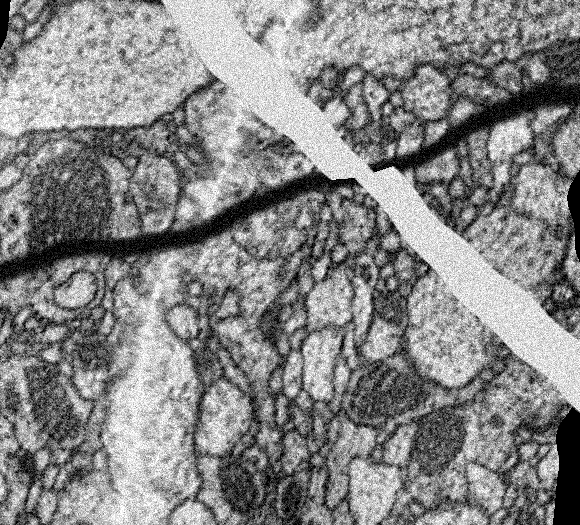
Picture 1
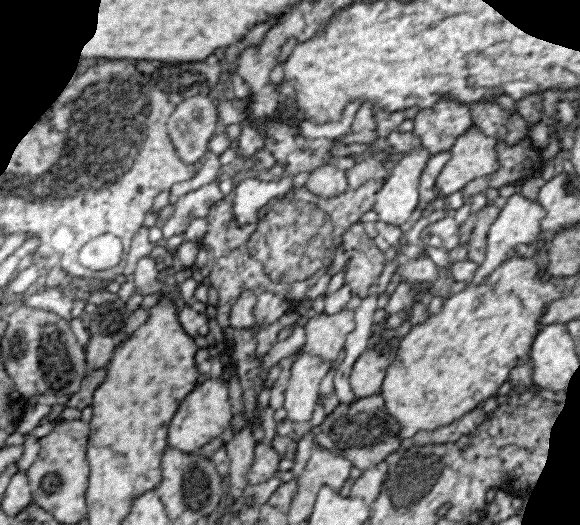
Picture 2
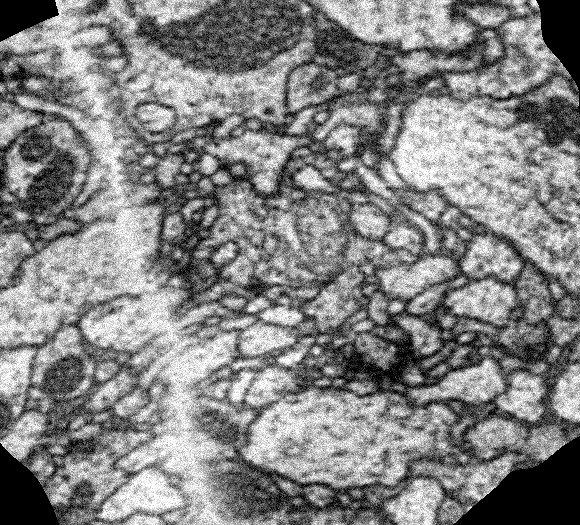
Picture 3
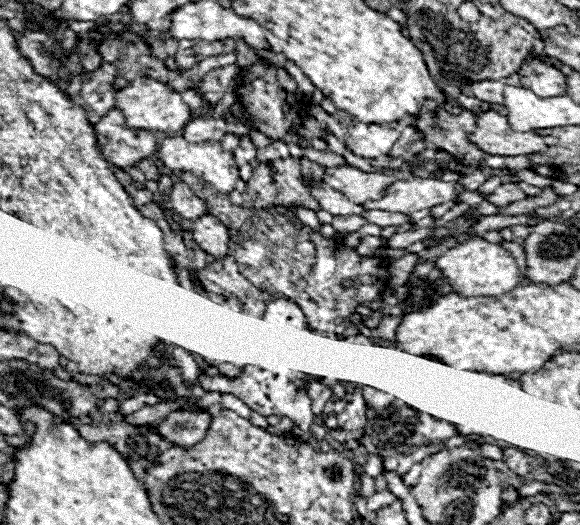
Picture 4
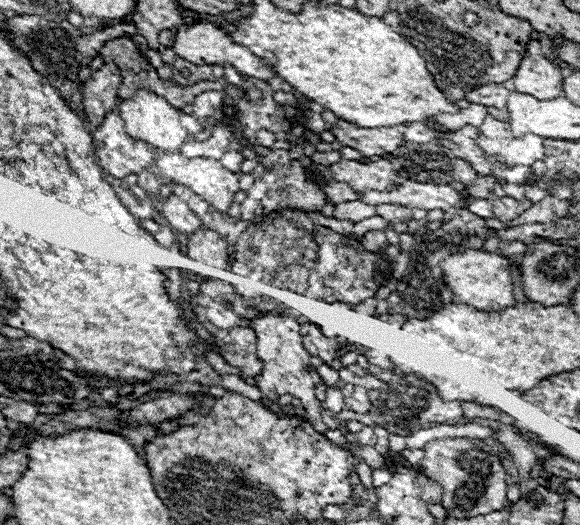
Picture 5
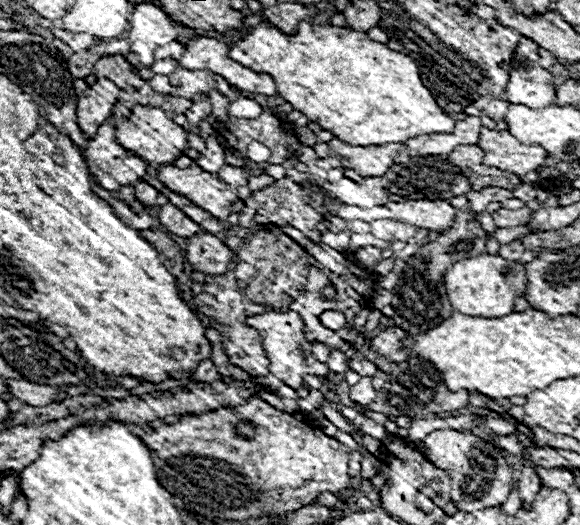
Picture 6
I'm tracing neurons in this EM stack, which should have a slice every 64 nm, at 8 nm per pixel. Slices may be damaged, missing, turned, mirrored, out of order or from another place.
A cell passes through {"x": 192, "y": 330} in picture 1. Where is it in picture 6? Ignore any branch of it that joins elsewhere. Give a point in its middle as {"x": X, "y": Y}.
{"x": 387, "y": 344}

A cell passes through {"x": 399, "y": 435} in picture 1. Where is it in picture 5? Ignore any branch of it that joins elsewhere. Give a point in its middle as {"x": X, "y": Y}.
{"x": 492, "y": 96}

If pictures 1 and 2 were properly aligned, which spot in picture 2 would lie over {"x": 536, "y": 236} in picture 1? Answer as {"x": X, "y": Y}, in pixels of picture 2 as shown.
{"x": 507, "y": 320}

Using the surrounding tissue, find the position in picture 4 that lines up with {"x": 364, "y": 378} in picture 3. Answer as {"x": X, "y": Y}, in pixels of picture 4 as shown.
{"x": 290, "y": 82}

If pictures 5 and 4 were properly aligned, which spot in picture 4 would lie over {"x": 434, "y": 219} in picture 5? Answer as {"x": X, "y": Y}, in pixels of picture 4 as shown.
{"x": 434, "y": 218}

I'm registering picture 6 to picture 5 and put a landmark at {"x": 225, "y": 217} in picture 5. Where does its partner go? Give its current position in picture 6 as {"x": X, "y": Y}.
{"x": 222, "y": 223}

